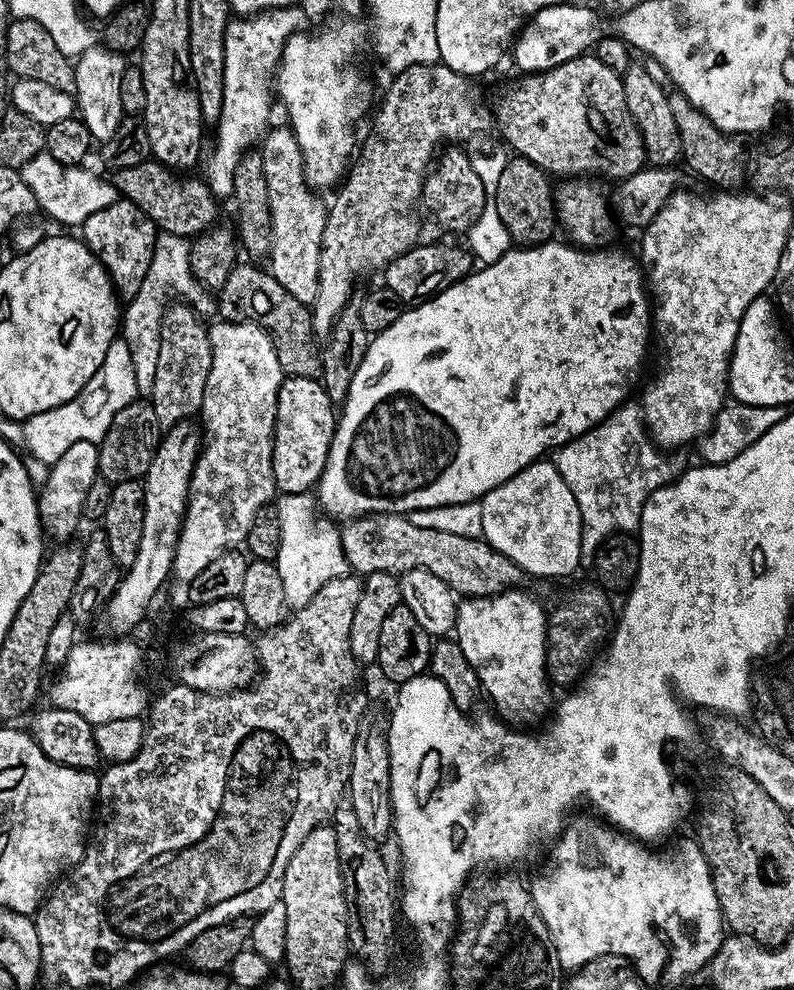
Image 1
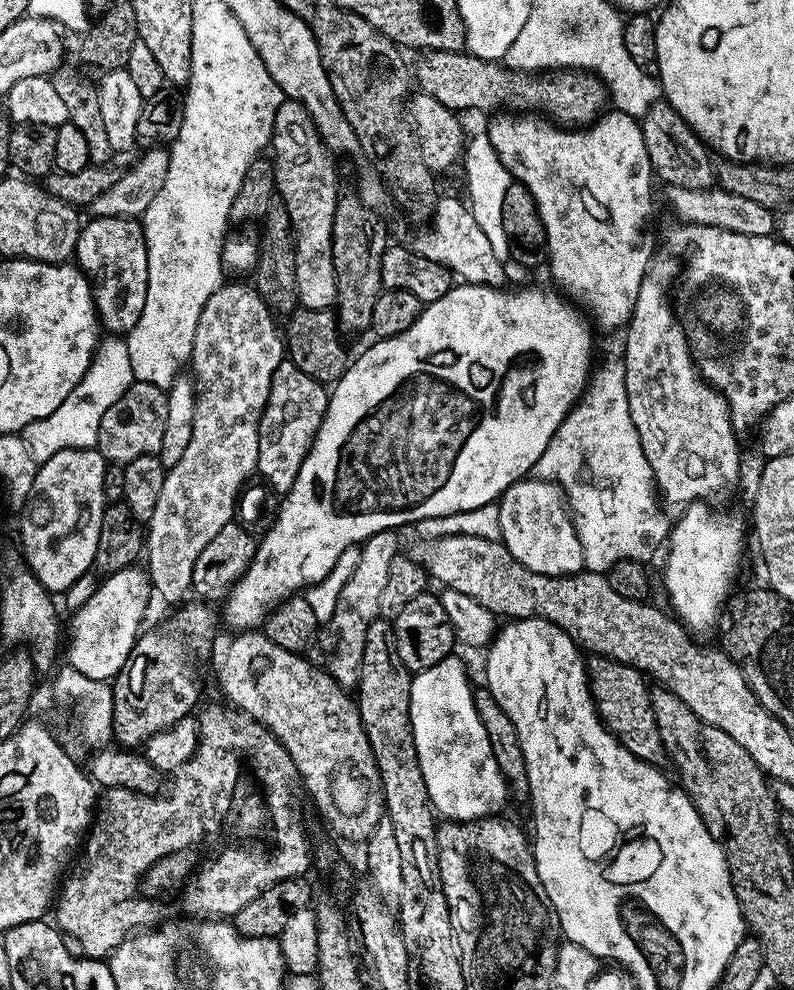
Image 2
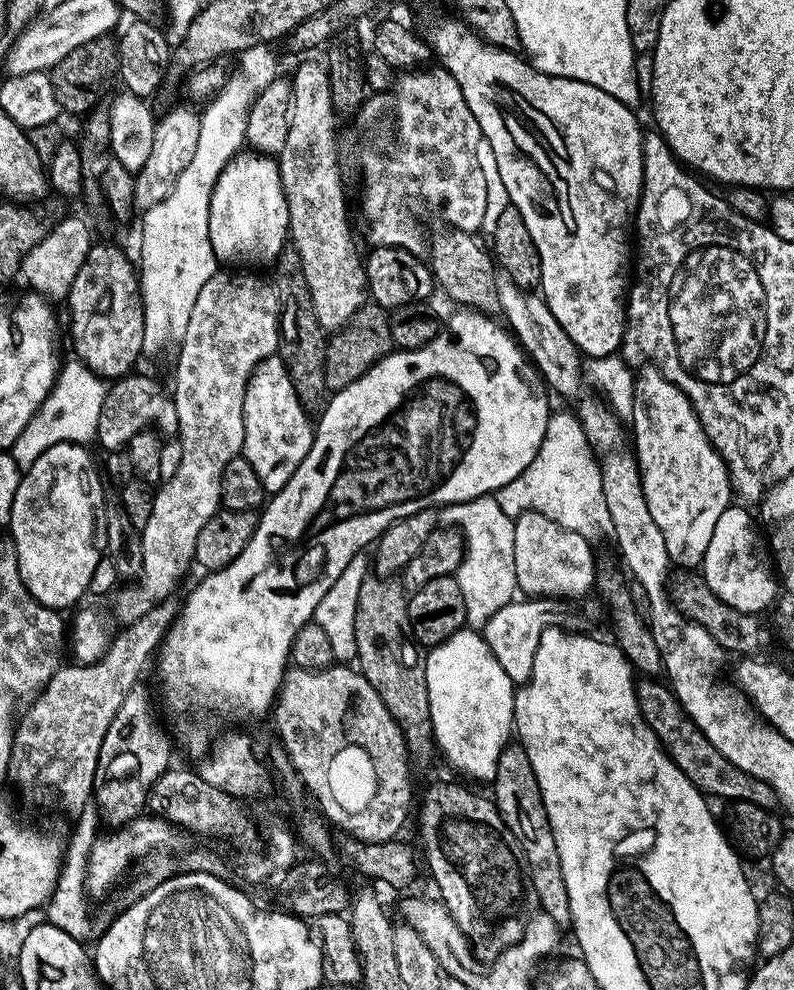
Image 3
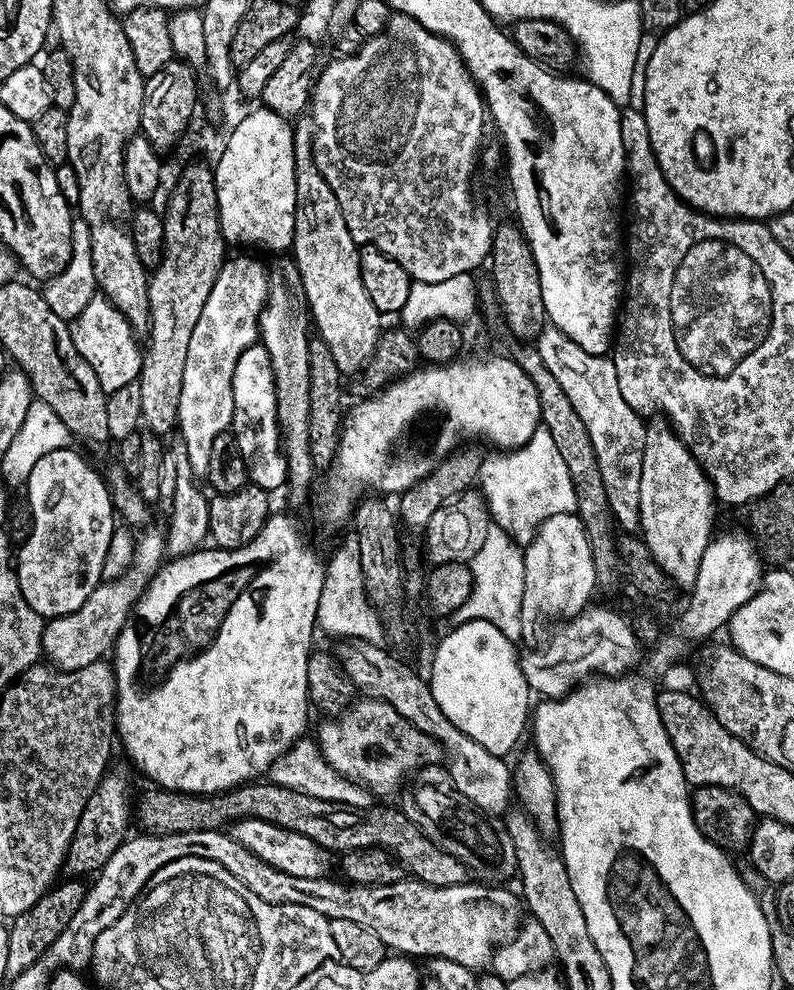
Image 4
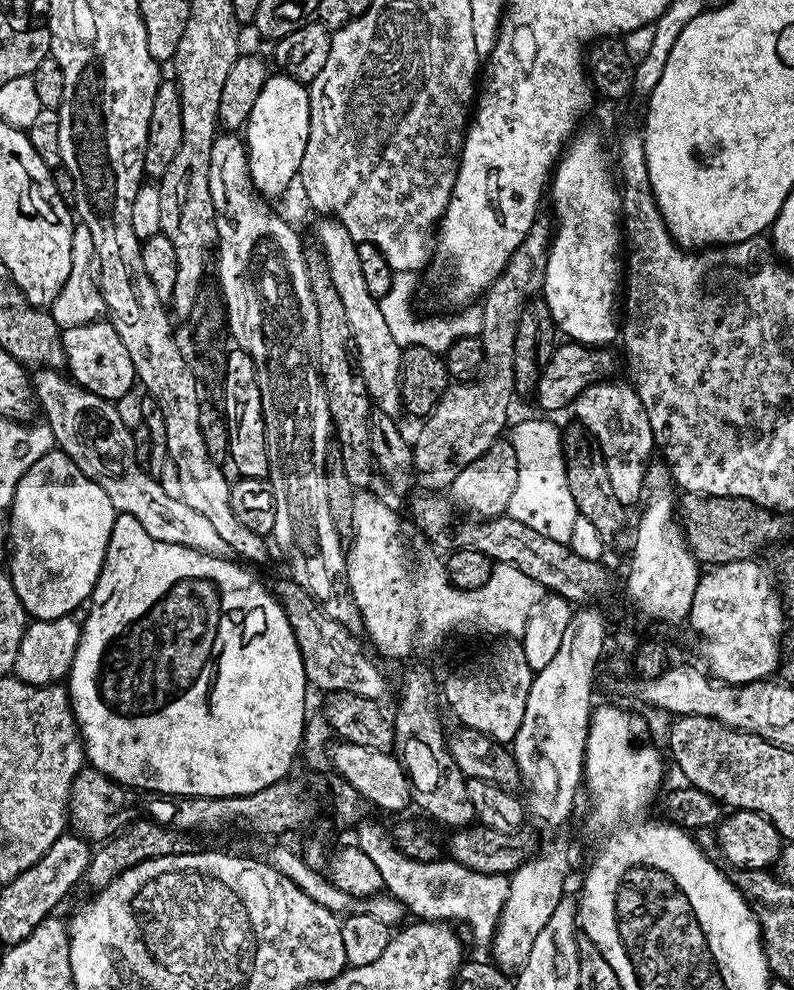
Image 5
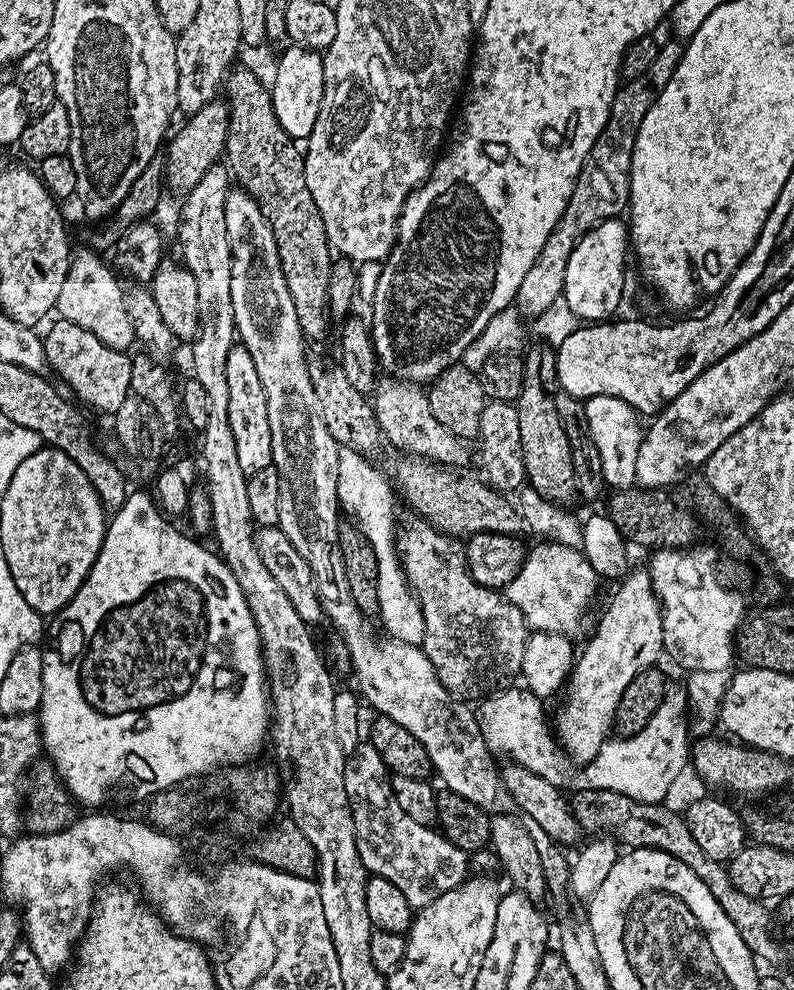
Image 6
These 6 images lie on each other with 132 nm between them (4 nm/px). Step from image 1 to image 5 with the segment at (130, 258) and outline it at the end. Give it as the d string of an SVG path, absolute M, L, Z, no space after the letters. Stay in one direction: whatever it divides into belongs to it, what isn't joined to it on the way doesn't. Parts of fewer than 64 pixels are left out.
M101 318L93 324L79 324L63 329L58 339L64 347L67 375L86 391L113 402L133 391L137 383L134 362L130 362L130 354L126 354L118 330L114 330L114 326L107 319Z

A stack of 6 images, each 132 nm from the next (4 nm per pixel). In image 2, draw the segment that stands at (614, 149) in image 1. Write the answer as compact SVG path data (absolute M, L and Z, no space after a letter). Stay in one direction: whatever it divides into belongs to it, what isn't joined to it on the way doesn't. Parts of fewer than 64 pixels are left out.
M464 50L459 51L429 51L429 56L414 68L415 83L416 80L420 83L419 91L438 98L442 106L453 110L477 108L480 112L491 113L503 109L500 107L508 103L512 110L539 110L560 126L587 126L605 111L605 86L591 72L556 70L551 75L533 74L509 68L495 60L483 60Z

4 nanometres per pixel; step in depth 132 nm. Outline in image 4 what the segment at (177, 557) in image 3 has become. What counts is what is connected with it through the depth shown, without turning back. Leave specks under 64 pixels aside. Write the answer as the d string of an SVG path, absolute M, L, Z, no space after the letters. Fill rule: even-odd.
M236 256L225 259L222 270L218 274L218 278L214 282L214 290L210 290L210 298L206 298L206 306L202 306L202 314L198 318L198 322L194 326L194 335L190 338L190 350L186 350L186 371L182 374L182 398L178 402L178 431L186 438L187 453L190 454L190 463L193 470L197 474L204 474L208 471L208 463L210 462L210 449L214 447L214 438L218 438L218 434L229 431L232 427L232 415L234 414L234 390L232 383L234 382L234 366L238 366L238 358L242 358L242 350L246 350L251 344L257 343L260 335L260 312L263 311L268 303L268 284L269 273L263 268L258 261L252 256ZM163 531L148 532L141 540L139 537L134 544L132 565L124 573L101 582L90 594L90 598L78 606L78 610L65 616L53 616L45 623L42 646L47 663L61 672L69 672L104 660L113 651L118 634L128 625L133 608L139 602L140 595L148 589L148 583L155 576L156 569L161 567L165 556Z

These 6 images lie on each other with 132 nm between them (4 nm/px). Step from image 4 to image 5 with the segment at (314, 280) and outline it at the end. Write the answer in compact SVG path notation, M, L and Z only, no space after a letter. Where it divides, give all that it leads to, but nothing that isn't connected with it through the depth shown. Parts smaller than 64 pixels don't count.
M320 218L316 224L316 240L324 247L322 259L330 270L330 282L334 282L334 290L338 290L338 298L342 300L342 310L346 310L346 322L350 322L350 330L356 343L356 359L359 375L364 377L364 385L372 398L392 396L398 391L397 385L380 384L380 368L399 369L402 364L402 348L394 342L382 311L379 299L366 290L366 280L362 278L362 264L358 262L357 241L352 239L342 225L334 218Z

